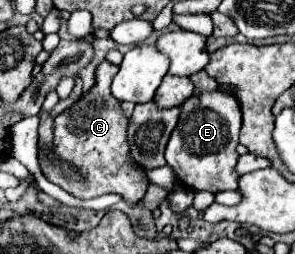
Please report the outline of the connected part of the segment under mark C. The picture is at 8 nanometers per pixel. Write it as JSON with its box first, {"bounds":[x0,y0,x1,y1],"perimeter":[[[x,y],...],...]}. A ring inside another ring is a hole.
{"bounds":[38,62,148,204],"perimeter":[[[102,62],[96,68],[96,84],[88,92],[82,92],[80,100],[74,106],[70,106],[66,112],[62,112],[54,118],[54,140],[52,140],[50,146],[38,148],[38,160],[42,164],[44,176],[52,184],[58,184],[60,188],[64,188],[68,194],[72,194],[76,198],[96,198],[96,196],[102,196],[102,194],[120,194],[128,204],[136,204],[146,194],[148,178],[146,178],[144,172],[140,172],[136,168],[136,164],[130,156],[128,134],[126,134],[128,118],[124,116],[124,112],[120,108],[120,102],[116,98],[112,98],[112,92],[110,92],[110,84],[112,84],[112,78],[116,76],[116,72],[118,72],[118,66],[114,66],[110,62]],[[62,162],[68,162],[72,166],[72,170],[78,174],[78,178],[66,176],[60,168]]]}

